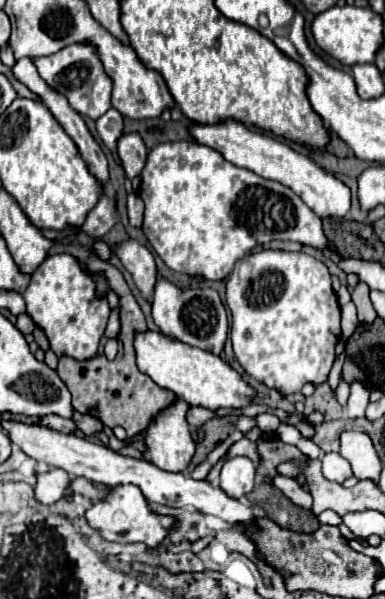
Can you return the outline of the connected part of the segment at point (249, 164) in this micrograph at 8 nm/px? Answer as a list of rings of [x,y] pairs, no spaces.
[[[233,120],[223,122],[223,124],[195,124],[191,128],[191,134],[193,134],[195,142],[217,148],[229,162],[233,162],[241,168],[249,168],[263,178],[281,182],[283,186],[291,188],[321,218],[325,218],[325,216],[345,216],[349,212],[349,206],[351,206],[349,188],[341,180],[337,180],[333,174],[325,172],[315,162],[311,162],[307,156],[295,152],[293,148],[289,148],[287,144],[283,144],[275,138],[251,132],[243,124],[233,122]]]

